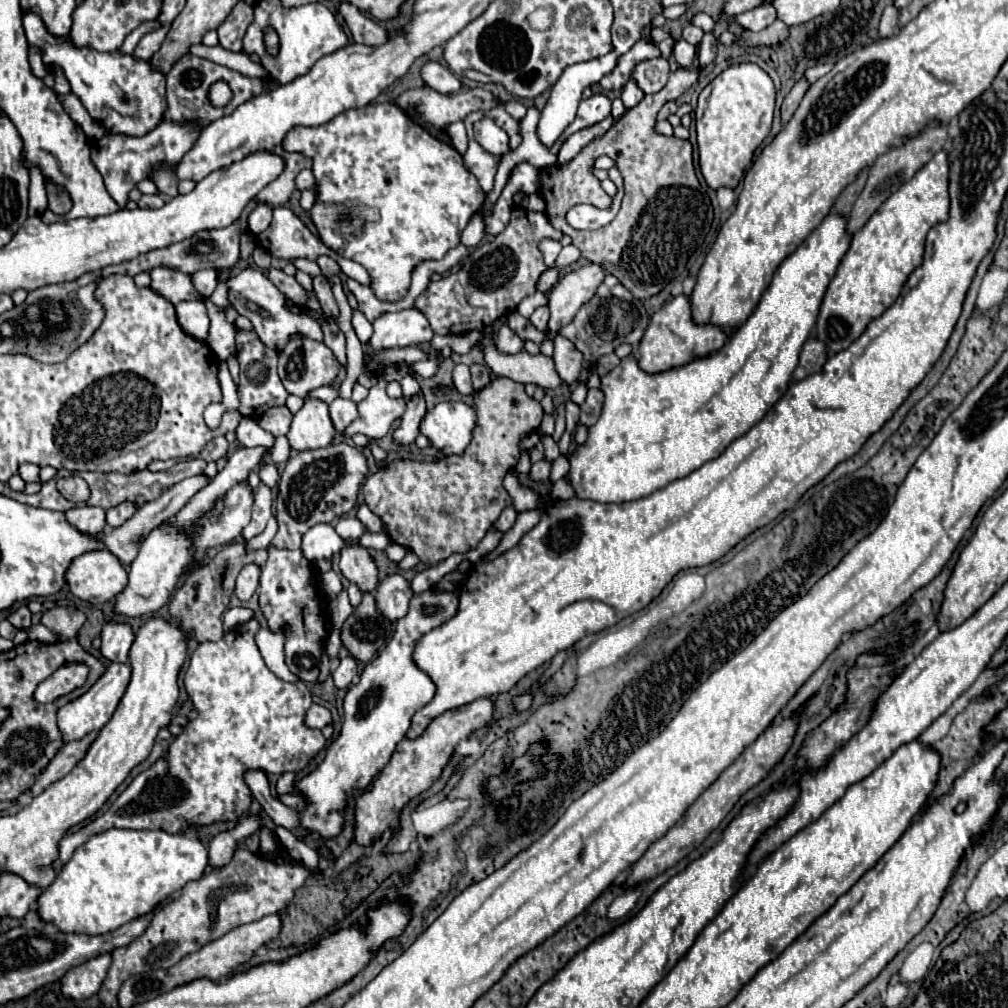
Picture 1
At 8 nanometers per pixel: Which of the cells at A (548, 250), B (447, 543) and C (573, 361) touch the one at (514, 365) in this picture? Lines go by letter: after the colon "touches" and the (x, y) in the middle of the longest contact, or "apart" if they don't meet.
A: apart
B: touches (511, 379)
C: touches (555, 370)

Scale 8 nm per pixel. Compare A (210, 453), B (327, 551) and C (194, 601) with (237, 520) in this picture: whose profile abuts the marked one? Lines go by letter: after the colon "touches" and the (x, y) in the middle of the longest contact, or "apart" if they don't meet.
A: apart
B: apart
C: touches (230, 543)

